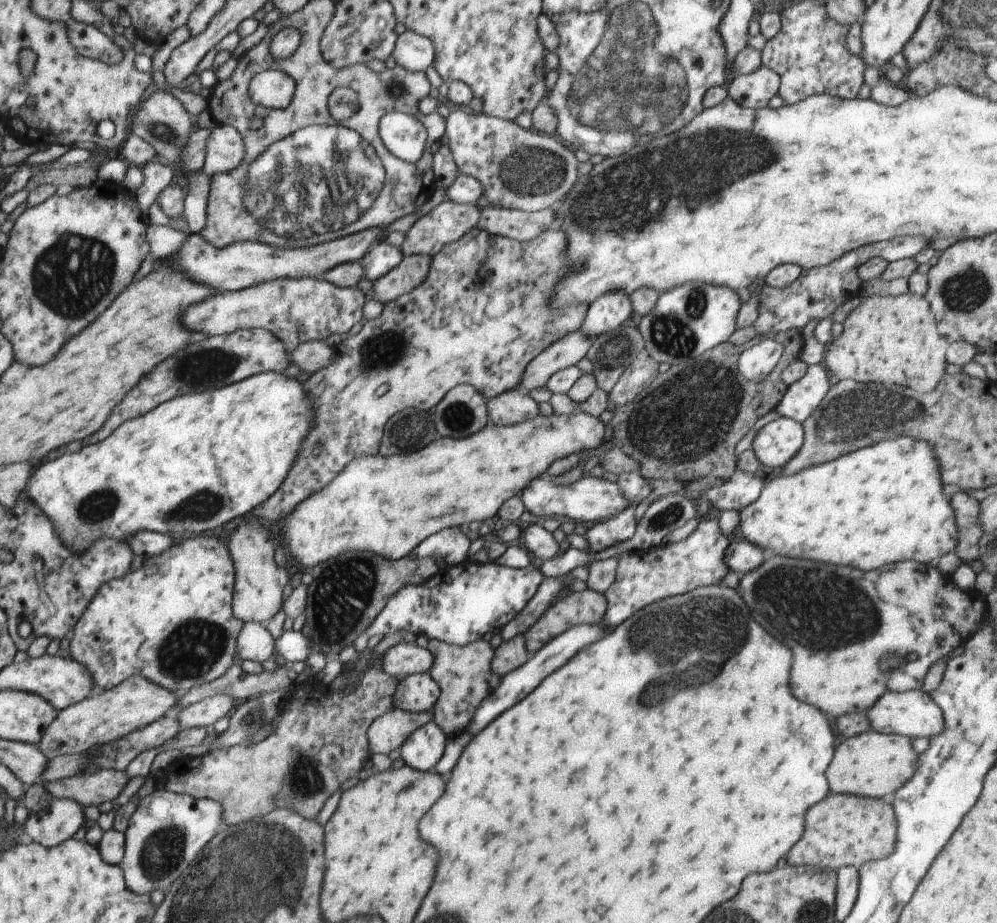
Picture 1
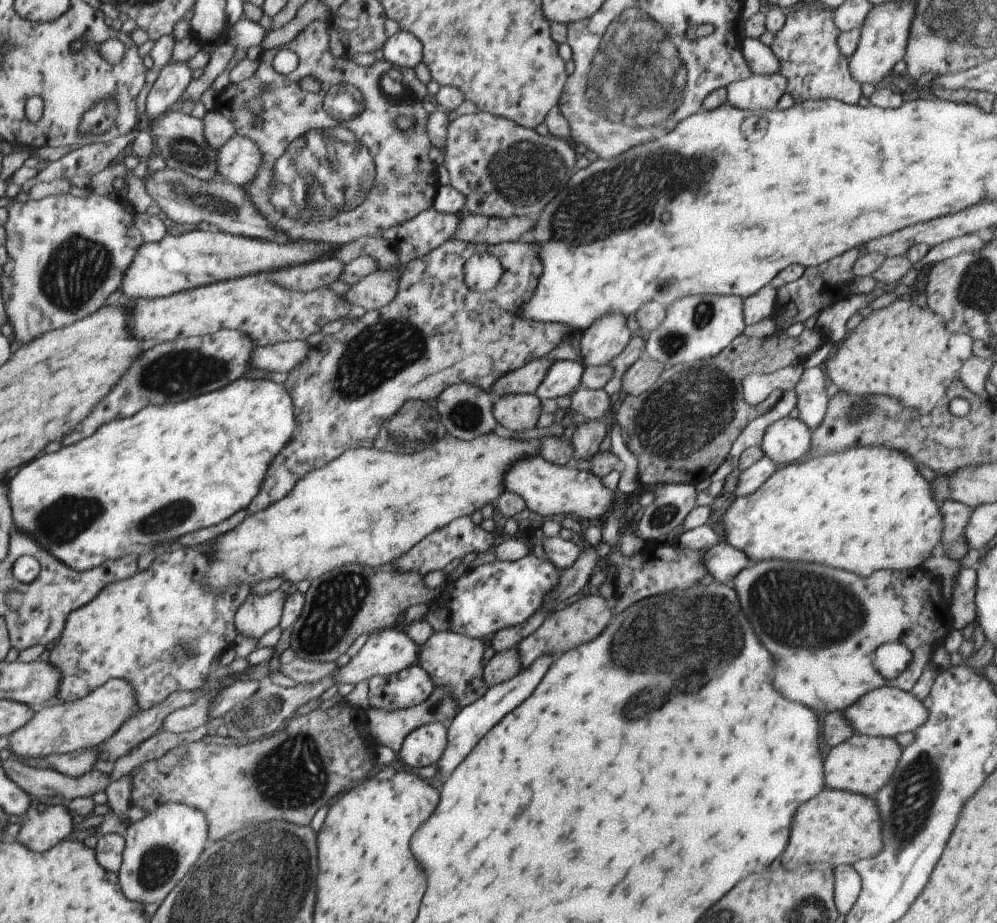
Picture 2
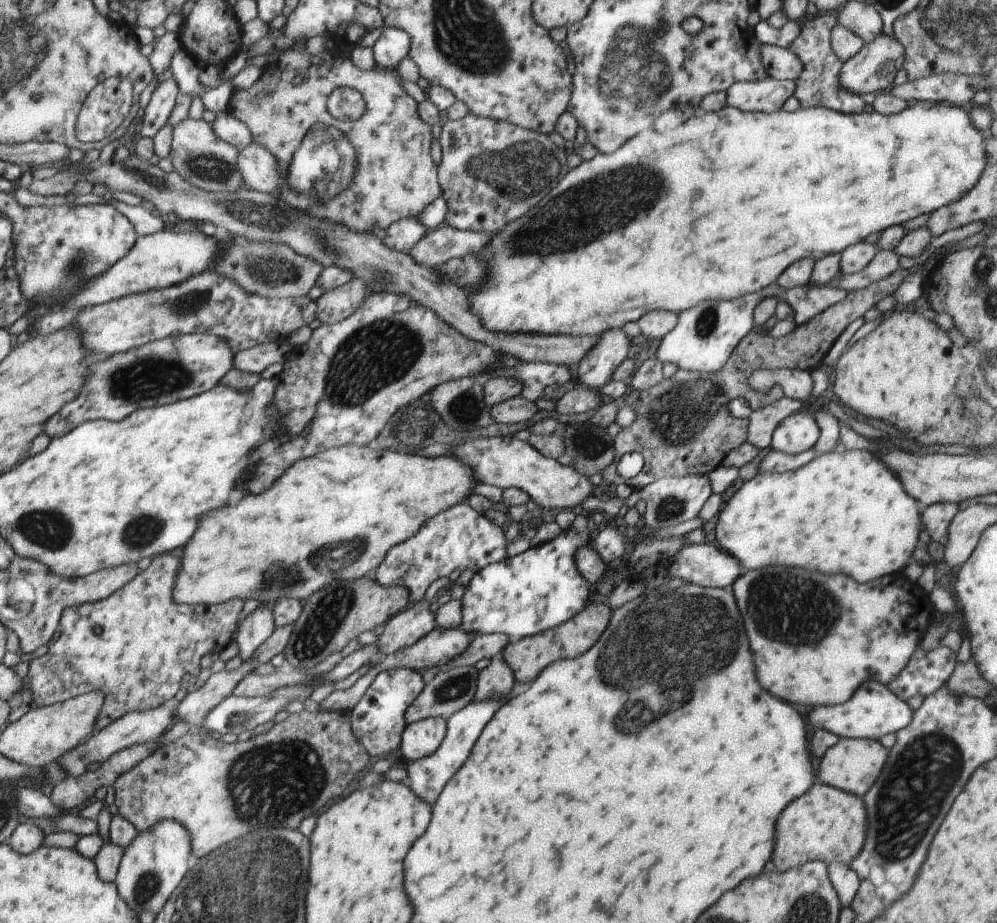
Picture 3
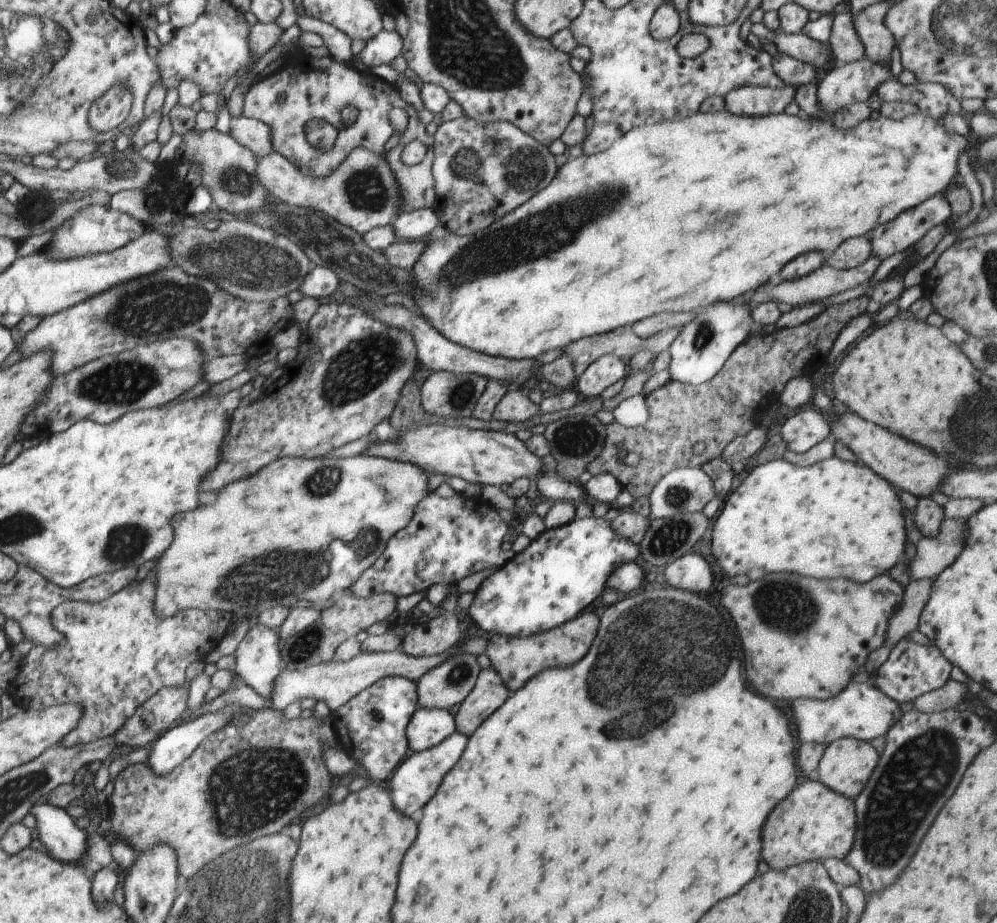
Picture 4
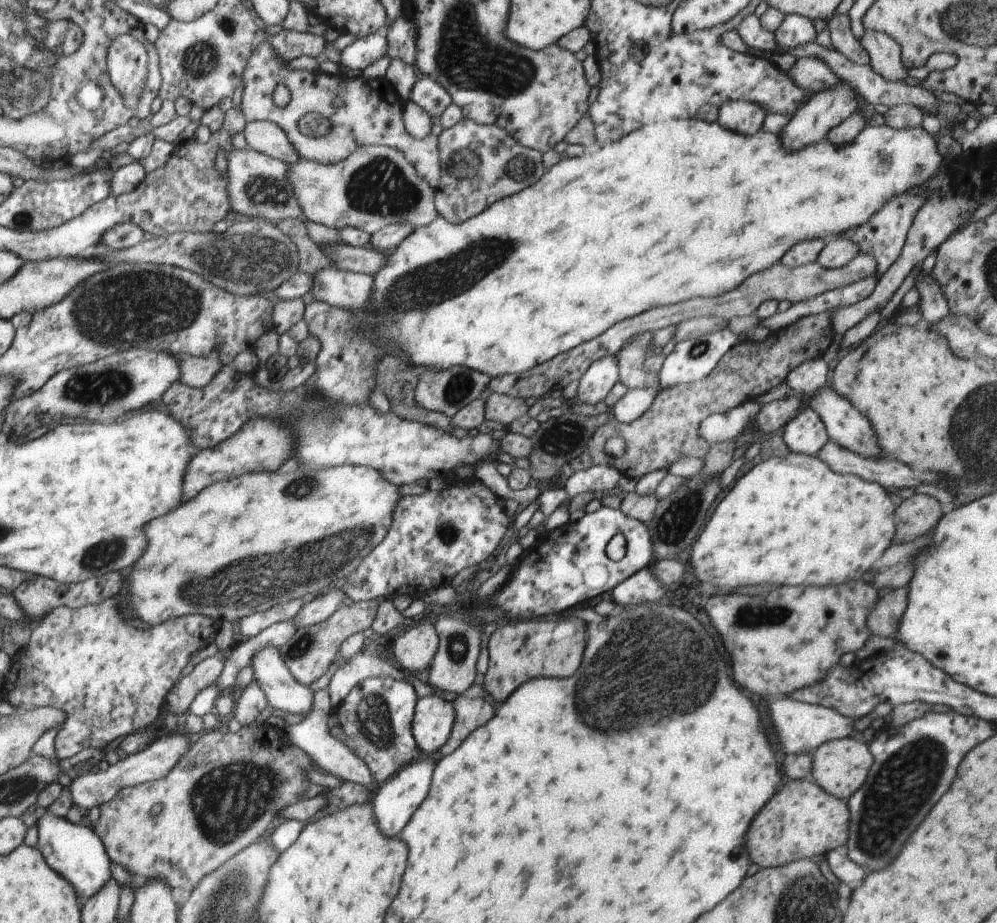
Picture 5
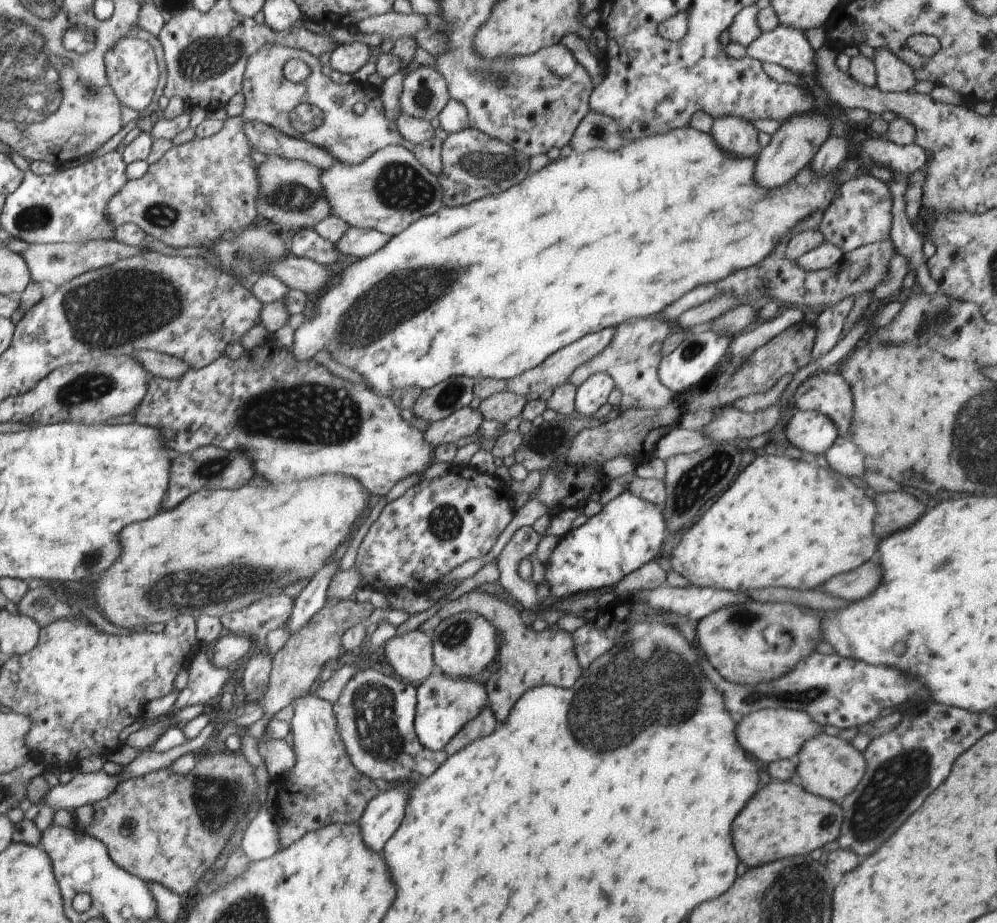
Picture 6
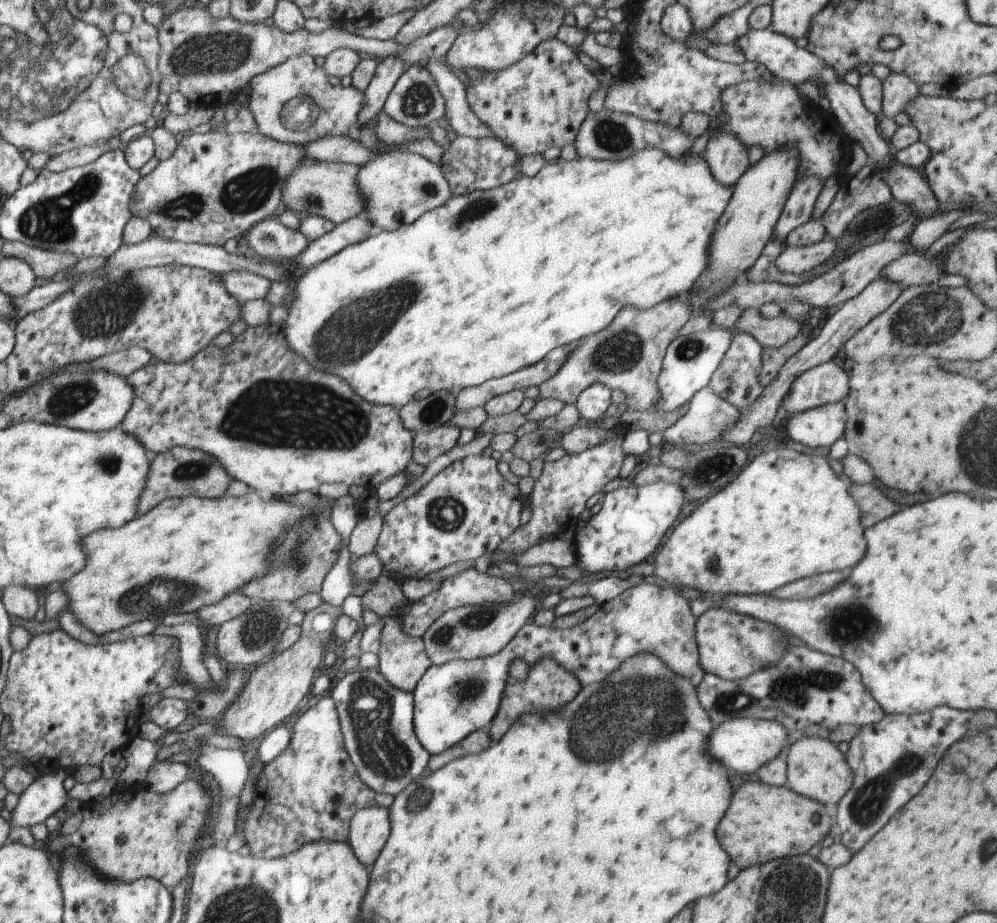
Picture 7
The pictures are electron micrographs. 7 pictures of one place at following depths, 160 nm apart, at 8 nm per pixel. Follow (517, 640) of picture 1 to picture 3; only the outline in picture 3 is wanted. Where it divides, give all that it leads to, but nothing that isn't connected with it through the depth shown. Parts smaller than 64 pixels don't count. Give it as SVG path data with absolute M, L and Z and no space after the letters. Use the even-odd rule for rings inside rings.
M501 656L493 658L491 664L479 671L474 701L492 697L508 697L518 689L512 669Z

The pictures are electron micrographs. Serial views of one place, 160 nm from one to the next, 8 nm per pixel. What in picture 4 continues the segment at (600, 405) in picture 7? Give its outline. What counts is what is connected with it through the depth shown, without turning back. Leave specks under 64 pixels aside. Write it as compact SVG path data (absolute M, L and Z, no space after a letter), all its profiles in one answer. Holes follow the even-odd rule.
M603 355L577 378L575 389L583 399L598 397L609 386L626 378L625 365L626 362L613 355Z

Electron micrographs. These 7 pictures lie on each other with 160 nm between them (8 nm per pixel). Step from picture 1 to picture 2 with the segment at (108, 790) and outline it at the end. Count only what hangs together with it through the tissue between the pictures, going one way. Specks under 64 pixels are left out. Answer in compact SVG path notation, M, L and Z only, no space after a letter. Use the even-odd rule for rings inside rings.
M9 754L3 755L3 770L16 784L26 790L37 801L48 799L49 797L60 796L63 799L64 804L69 804L74 798L92 797L96 792L105 792L106 788L111 784L110 776L108 774L102 774L95 768L78 776L78 778L70 778L70 776L64 776L60 772L56 772L53 769L35 768L34 766L28 766L15 757Z

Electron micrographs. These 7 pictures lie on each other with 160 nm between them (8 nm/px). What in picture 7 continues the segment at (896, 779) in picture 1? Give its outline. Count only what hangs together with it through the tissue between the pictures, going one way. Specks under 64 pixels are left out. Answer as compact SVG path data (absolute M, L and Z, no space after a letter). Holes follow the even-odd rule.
M802 737L788 750L787 786L802 796L814 799L822 804L836 804L853 783L854 773L848 764L846 755L830 739Z

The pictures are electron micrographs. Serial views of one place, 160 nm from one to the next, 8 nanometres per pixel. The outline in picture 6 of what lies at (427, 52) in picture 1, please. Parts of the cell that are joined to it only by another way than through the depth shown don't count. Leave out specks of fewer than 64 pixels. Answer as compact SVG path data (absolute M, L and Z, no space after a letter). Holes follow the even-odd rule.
M360 41L347 45L342 44L333 50L330 64L334 70L352 74L369 61L374 51L375 49Z

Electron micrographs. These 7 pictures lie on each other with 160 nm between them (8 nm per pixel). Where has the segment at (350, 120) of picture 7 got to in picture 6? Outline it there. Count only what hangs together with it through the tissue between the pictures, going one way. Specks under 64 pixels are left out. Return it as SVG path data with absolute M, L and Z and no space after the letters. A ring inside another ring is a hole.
M280 44L261 46L259 51L249 56L246 61L241 90L245 104L241 116L245 121L258 121L288 136L307 140L313 145L318 144L336 160L347 165L360 164L385 146L400 145L412 151L420 164L430 173L440 176L443 171L441 157L443 140L434 136L420 144L407 141L398 132L395 121L390 120L385 112L382 112L384 110L382 91L379 93L379 89L367 81L356 80L354 74L356 72L352 72L349 83L338 84L322 73L319 58L309 52L283 47ZM289 60L306 62L311 68L310 78L303 80L302 83L286 80L283 66ZM362 84L368 85L368 90ZM340 98L344 98L342 106L338 104ZM358 102L366 106L366 112L362 115L358 115L354 110L354 105Z

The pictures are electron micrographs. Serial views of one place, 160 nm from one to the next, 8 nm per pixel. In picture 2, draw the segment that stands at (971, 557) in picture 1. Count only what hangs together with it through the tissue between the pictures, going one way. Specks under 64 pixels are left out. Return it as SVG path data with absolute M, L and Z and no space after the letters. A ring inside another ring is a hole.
M945 501L940 507L944 528L942 528L942 538L939 544L944 549L942 554L947 558L960 561L969 551L964 538L964 528L972 512L973 509L970 506L956 501Z

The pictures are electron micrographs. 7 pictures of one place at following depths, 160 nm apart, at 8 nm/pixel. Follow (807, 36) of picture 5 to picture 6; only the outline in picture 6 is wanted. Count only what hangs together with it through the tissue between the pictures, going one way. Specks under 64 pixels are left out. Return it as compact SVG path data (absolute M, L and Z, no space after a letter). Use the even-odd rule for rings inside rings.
M778 25L774 30L762 33L750 46L746 47L747 56L761 63L780 64L794 74L809 74L817 77L813 63L815 50L810 47L804 31L796 27Z

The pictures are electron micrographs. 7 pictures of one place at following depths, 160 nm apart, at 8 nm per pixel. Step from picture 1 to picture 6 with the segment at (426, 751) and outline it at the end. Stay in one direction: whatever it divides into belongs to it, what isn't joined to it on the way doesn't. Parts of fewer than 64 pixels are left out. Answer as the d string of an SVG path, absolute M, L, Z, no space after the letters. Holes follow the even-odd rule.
M437 667L434 668L430 676L417 688L417 707L414 726L418 740L422 743L422 746L430 750L441 751L469 720L476 718L480 709L485 707L486 704L488 704L488 698L484 685L480 685L475 681L472 682L472 680L464 677L449 677Z

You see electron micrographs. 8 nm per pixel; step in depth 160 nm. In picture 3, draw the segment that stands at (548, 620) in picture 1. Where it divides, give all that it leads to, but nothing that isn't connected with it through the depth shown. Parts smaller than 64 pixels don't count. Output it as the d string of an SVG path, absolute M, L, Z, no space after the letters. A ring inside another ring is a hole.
M588 604L588 606L584 606L583 610L580 610L579 614L572 616L570 620L566 620L564 624L560 624L556 628L527 636L516 643L509 643L500 656L512 669L518 688L524 688L527 684L534 682L540 672L555 661L574 658L574 656L580 656L586 650L590 650L608 627L611 614L612 610L607 604Z

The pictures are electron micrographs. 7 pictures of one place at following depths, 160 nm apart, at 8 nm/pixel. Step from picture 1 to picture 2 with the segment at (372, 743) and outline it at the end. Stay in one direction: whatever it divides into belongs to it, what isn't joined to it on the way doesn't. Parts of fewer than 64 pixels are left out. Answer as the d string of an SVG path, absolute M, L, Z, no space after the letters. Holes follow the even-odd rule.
M435 686L434 692L428 696L428 699L417 706L394 710L394 712L376 710L376 708L370 707L367 710L368 726L370 726L370 734L372 734L372 738L376 744L390 747L395 753L401 750L404 738L406 738L412 730L434 722L440 722L447 728L458 712L458 702L456 702L456 698L452 696L452 690L450 690L450 688L444 688L444 686Z

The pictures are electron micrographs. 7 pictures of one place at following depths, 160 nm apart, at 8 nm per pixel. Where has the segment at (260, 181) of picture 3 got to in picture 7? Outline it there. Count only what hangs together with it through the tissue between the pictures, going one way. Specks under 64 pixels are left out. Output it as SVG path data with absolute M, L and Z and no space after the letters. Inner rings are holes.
M398 149L378 153L359 167L357 188L365 202L362 214L376 231L392 232L412 224L421 214L446 204L453 196L440 166L419 154Z

